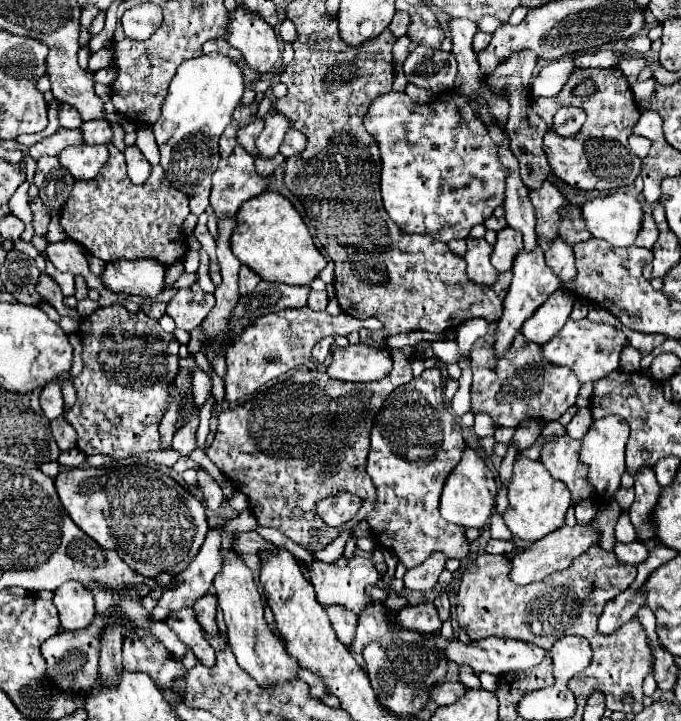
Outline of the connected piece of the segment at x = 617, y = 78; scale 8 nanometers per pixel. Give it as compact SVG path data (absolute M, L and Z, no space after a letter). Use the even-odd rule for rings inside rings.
M576 67L564 89L556 95L560 105L578 105L586 111L586 123L576 133L576 139L560 137L552 131L544 137L544 151L548 155L548 163L556 177L560 177L570 187L582 191L612 191L626 185L632 185L640 173L640 157L632 153L628 145L628 137L632 135L634 125L640 119L640 111L636 107L632 89L628 79L620 69L580 69ZM582 77L590 77L598 91L592 97L574 97L572 89L582 81Z

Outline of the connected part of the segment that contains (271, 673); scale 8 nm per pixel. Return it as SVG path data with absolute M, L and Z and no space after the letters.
M230 549L230 553L224 557L222 571L214 579L214 589L216 589L218 605L224 611L228 643L232 645L232 651L236 655L238 665L250 677L254 677L260 687L268 687L268 685L274 685L274 683L280 683L280 681L298 679L296 659L289 656L284 649L284 645L274 637L274 633L266 625L262 597L260 597L258 587L254 583L252 571L244 563L242 555L236 549Z

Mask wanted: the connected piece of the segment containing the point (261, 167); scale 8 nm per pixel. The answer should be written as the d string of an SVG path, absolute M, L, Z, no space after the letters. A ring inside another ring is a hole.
M278 153L274 159L270 159L270 161L256 159L256 163L254 163L254 165L256 165L256 173L258 173L258 175L262 175L262 177L264 177L264 175L268 177L268 175L272 175L272 173L274 173L274 169L276 169L282 161L284 161L284 157L282 157L280 153Z

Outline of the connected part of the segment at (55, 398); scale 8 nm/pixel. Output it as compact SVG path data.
M52 381L50 385L46 385L46 387L42 389L40 407L42 407L42 411L44 411L44 415L46 415L48 419L58 419L58 417L64 415L64 399L62 399L58 381Z

